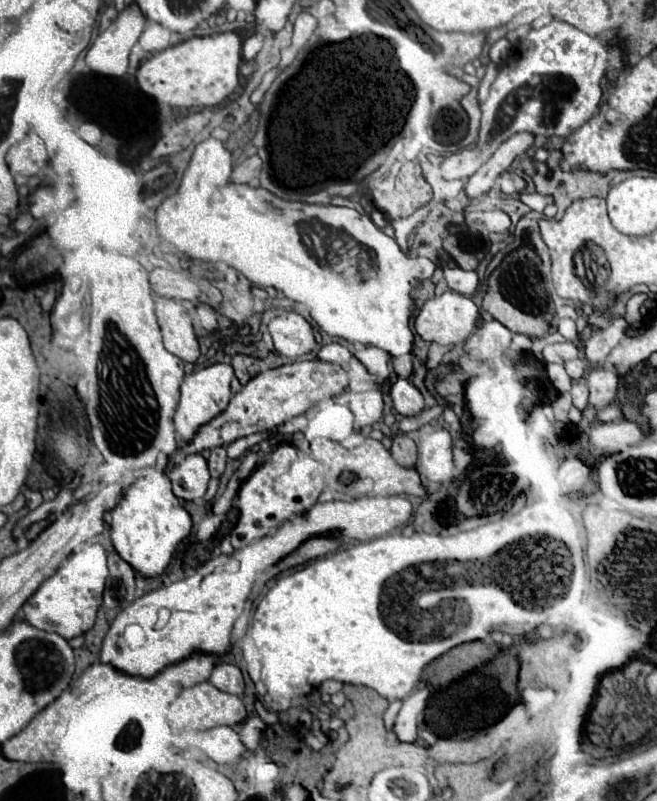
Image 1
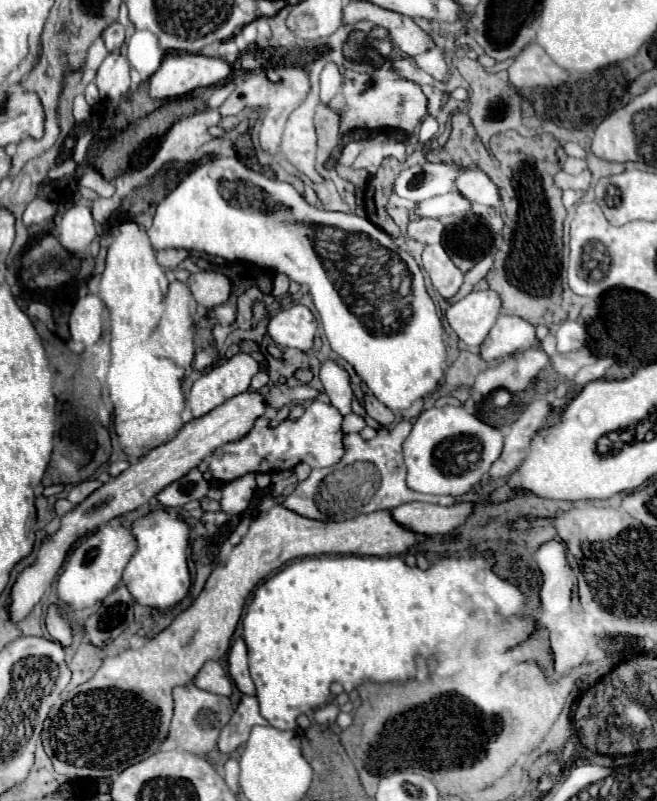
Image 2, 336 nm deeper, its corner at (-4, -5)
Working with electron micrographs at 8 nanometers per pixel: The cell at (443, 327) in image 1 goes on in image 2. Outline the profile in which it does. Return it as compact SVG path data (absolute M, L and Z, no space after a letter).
M476 290L446 310L450 328L466 346L480 346L500 314L500 298L492 290Z

